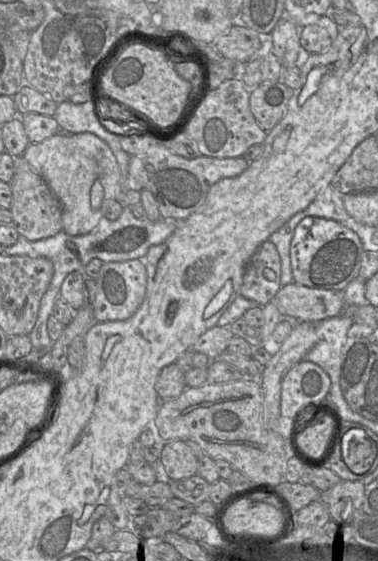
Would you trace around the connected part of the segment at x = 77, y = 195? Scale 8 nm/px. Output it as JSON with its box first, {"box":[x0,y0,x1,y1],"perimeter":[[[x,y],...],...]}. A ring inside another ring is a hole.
{"box":[24,132,122,236],"perimeter":[[[84,132],[72,136],[53,135],[41,142],[30,143],[24,151],[24,159],[47,183],[62,205],[62,230],[70,236],[90,233],[105,216],[111,202],[120,202],[122,187],[121,172],[117,160],[108,144],[92,133]]]}

